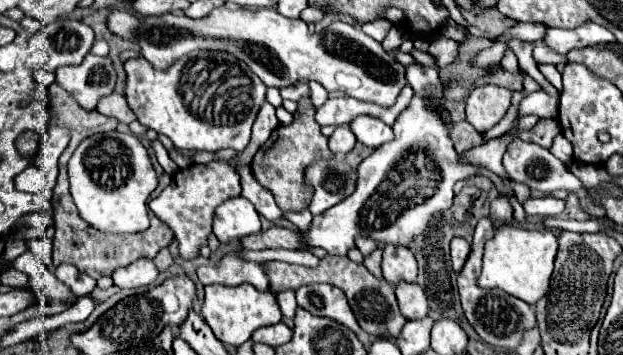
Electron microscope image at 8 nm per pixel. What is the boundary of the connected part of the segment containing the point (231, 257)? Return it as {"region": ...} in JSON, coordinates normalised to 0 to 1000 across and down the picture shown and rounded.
{"region":[[[382,704],[363,715],[347,749],[321,749],[318,783],[327,806],[331,800],[382,806],[385,794],[398,794],[408,800],[416,820],[433,817],[424,749],[414,738],[395,738]]]}

